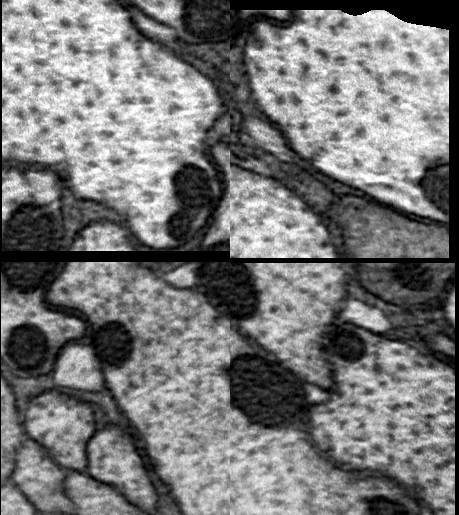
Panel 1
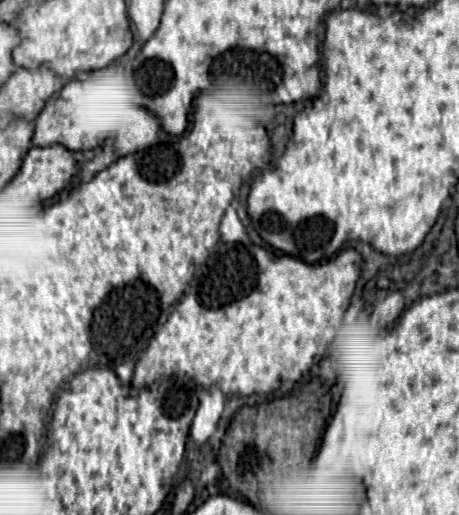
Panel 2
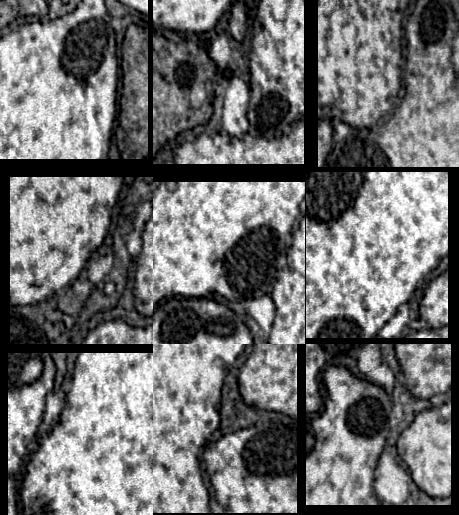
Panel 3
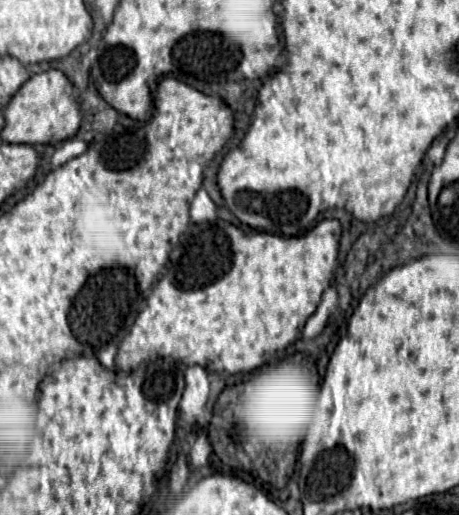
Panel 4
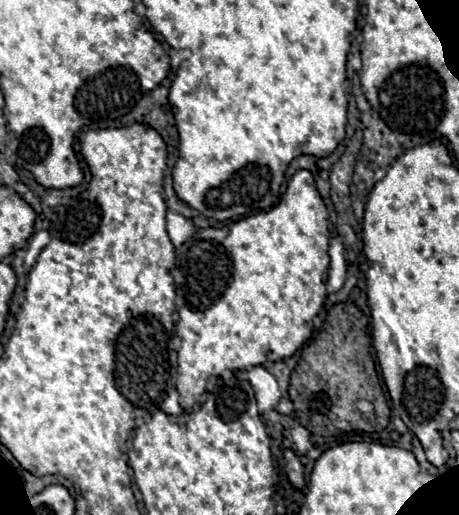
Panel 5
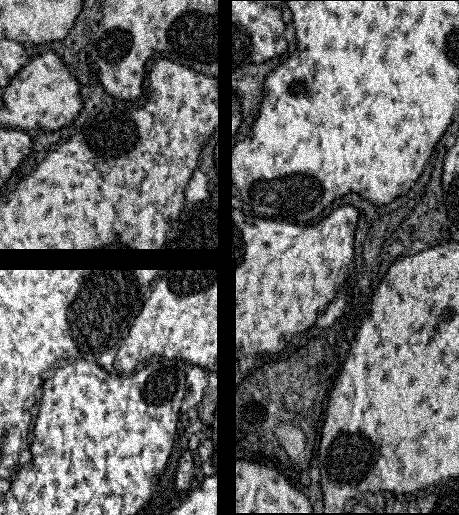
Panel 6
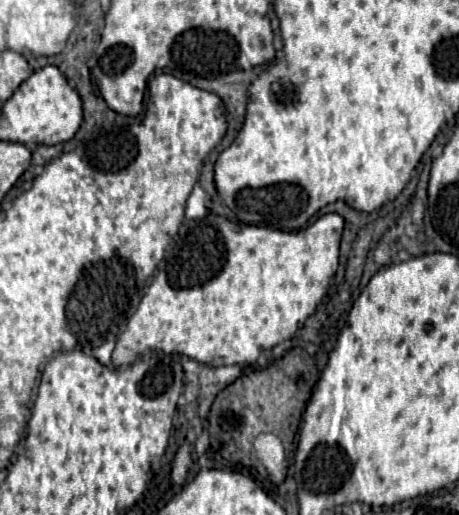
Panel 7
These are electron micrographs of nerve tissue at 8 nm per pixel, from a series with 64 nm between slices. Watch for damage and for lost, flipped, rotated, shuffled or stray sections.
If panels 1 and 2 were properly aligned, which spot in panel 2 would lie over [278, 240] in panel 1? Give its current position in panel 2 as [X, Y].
[282, 333]

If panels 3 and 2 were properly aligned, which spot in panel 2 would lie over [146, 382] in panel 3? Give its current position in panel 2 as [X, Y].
[368, 187]

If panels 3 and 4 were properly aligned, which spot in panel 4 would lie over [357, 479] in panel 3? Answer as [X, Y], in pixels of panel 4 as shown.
[138, 5]

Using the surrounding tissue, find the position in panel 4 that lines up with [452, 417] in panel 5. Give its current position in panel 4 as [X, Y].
[342, 507]

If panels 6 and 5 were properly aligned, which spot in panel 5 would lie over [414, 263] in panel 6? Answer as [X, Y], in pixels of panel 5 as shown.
[383, 191]

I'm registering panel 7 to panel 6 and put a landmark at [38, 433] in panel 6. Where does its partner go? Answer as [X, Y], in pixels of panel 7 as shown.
[35, 426]

